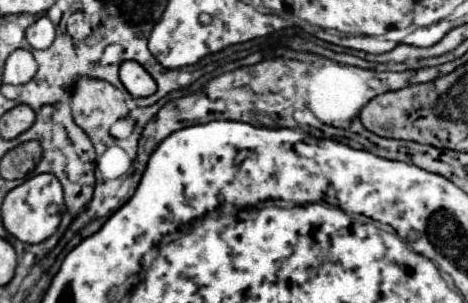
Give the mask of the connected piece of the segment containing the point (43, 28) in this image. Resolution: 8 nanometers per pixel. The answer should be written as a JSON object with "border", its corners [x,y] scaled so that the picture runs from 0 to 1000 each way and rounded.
{"border":[[[83,56],[66,89],[58,89],[53,122],[71,162],[100,162],[118,135],[118,83],[105,56]]]}

